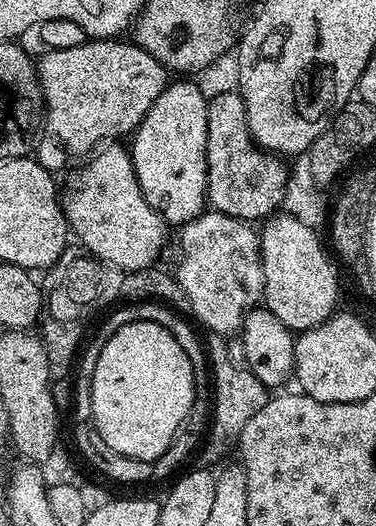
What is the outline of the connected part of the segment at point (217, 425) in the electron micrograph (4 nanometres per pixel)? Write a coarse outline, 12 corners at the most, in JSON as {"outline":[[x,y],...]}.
{"outline":[[225,343],[209,353],[212,419],[201,463],[221,465],[268,390],[232,363]]}

